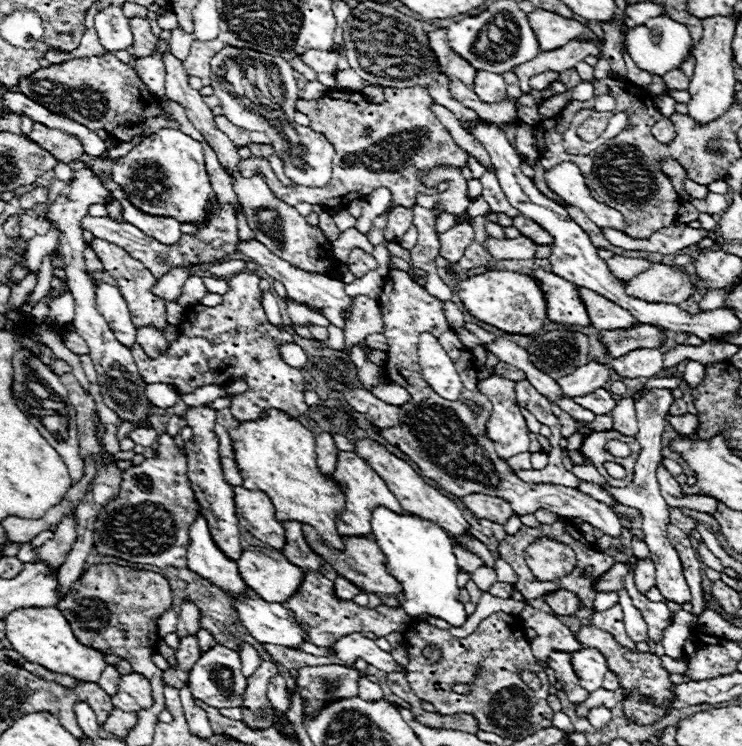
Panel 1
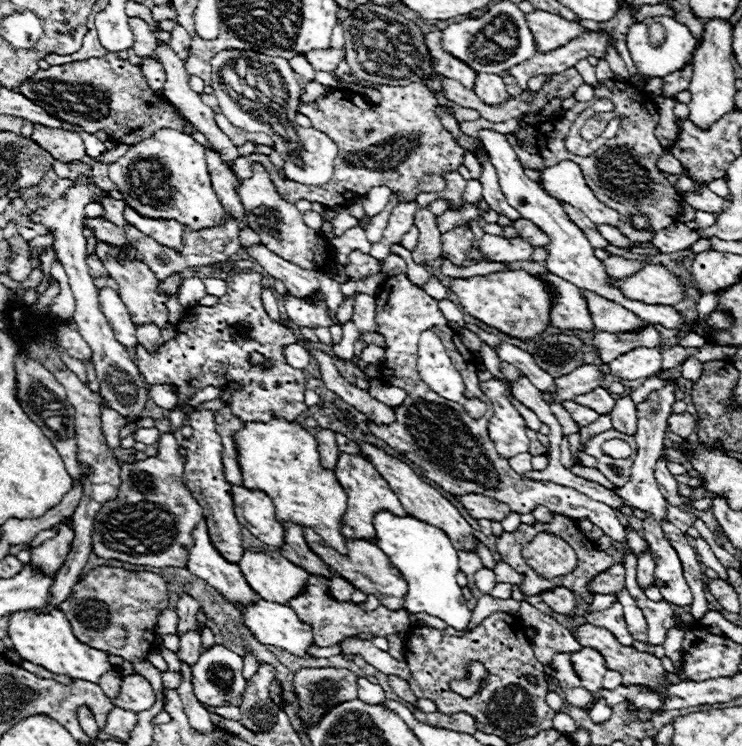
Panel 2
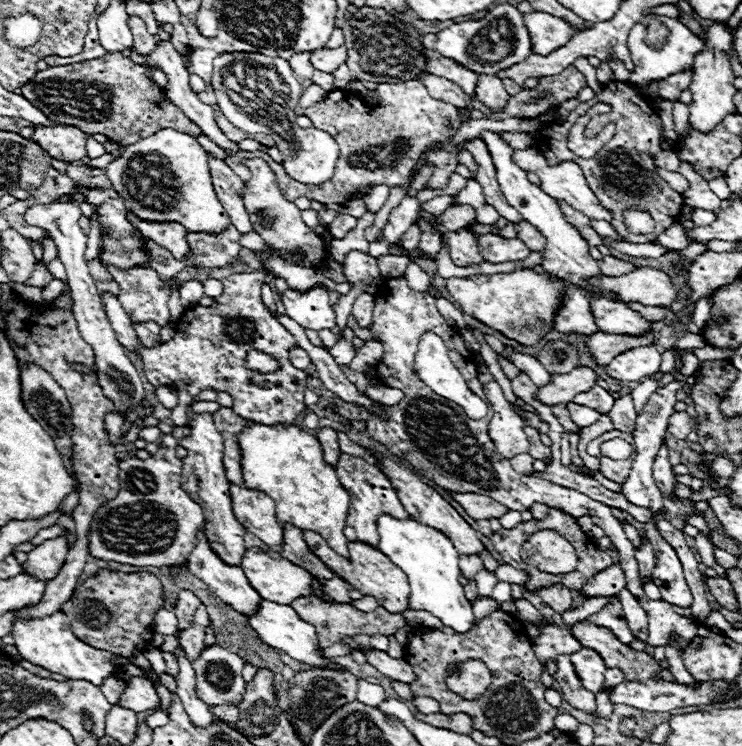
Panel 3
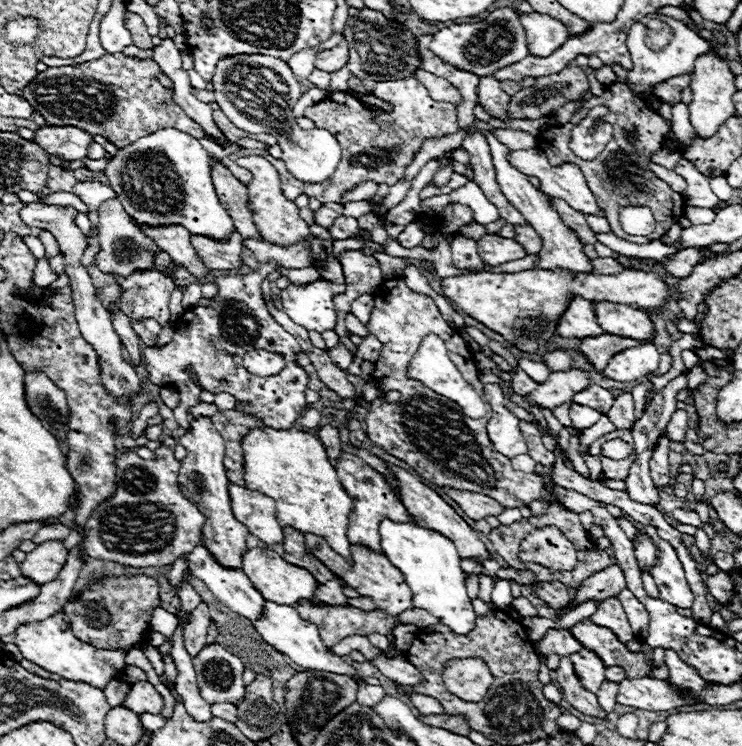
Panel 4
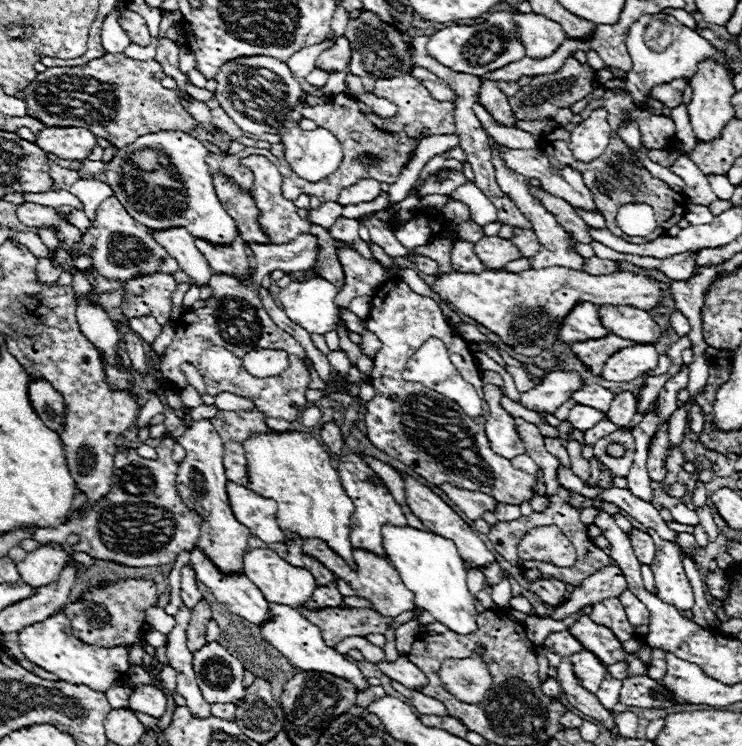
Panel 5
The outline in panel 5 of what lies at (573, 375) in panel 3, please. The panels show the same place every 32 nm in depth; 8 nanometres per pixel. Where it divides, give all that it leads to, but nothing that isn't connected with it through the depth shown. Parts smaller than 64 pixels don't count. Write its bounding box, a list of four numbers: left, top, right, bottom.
[518,372,584,414]

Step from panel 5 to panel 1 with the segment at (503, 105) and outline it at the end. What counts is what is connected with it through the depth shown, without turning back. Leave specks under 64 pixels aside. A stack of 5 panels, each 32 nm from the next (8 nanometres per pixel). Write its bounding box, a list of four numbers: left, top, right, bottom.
[472,72,508,104]

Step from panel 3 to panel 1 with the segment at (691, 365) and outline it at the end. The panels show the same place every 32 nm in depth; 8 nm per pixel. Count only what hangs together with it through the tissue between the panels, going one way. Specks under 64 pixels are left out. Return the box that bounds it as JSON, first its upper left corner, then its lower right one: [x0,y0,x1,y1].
[682,360,704,388]

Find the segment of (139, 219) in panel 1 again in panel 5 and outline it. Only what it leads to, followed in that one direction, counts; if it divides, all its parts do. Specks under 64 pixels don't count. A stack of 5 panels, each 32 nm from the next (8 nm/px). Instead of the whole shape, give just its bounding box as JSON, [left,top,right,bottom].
[152,228,212,288]

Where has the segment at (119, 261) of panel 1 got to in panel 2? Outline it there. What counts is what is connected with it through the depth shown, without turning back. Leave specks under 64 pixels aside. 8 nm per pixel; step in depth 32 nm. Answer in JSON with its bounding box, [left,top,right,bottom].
[96,242,168,328]

